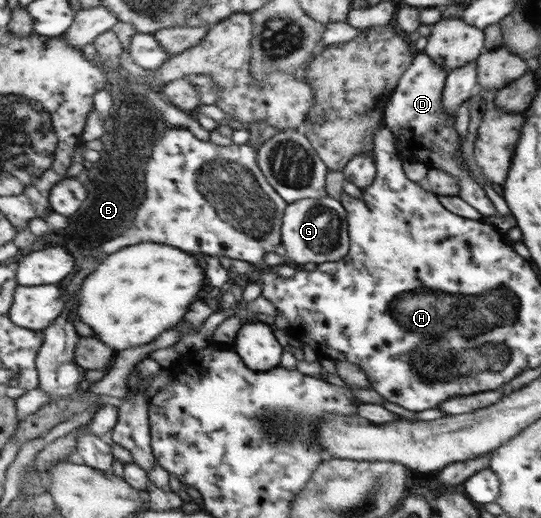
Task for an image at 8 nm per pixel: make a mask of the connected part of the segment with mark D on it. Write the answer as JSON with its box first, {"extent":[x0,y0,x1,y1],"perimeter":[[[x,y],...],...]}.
{"extent":[385,51,498,216],"perimeter":[[[425,51],[418,53],[413,64],[401,77],[401,83],[394,90],[393,97],[385,109],[385,123],[397,137],[397,148],[407,162],[420,162],[431,169],[441,169],[461,182],[459,197],[472,206],[482,216],[498,215],[494,203],[490,201],[484,187],[478,185],[468,168],[458,159],[460,135],[456,131],[456,117],[443,112],[443,97],[449,73]]]}

